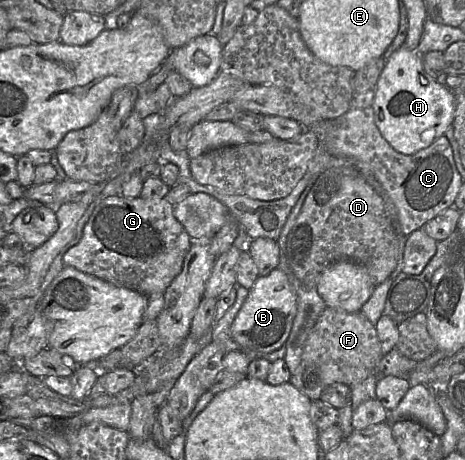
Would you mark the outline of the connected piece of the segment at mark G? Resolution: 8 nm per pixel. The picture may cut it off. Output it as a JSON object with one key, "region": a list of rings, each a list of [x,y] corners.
{"region":[[[105,198],[94,209],[79,242],[64,254],[64,265],[148,297],[164,293],[182,271],[192,244],[174,215],[174,206],[166,198]]]}

